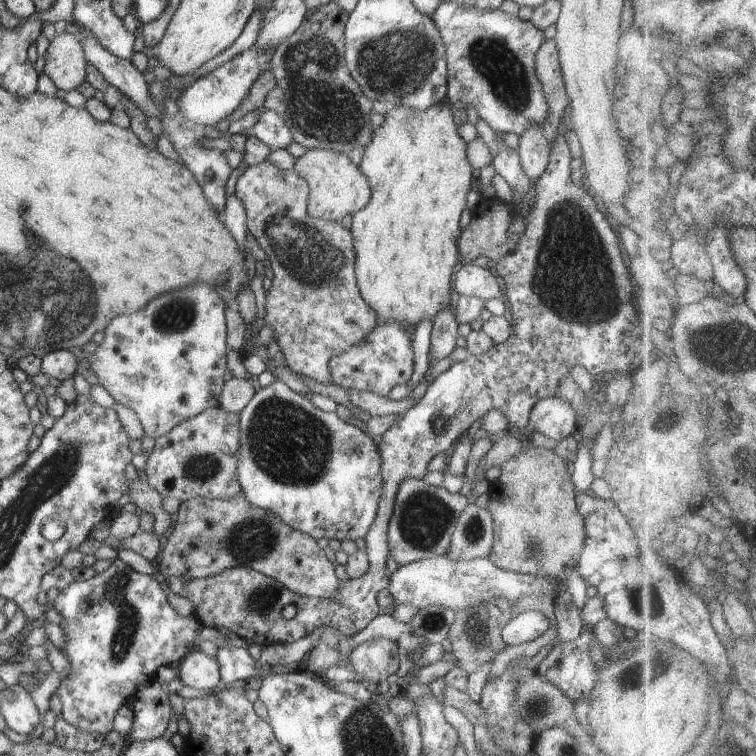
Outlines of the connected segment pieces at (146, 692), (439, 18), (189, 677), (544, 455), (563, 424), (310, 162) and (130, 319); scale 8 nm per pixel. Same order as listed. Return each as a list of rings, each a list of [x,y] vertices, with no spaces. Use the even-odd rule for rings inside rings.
[[[154,680],[141,684],[132,699],[133,723],[129,740],[145,741],[162,737],[173,717],[169,691]]]
[[[444,2],[431,14],[446,49],[446,100],[451,110],[474,106],[479,118],[496,134],[522,133],[549,118],[549,106],[535,73],[535,56],[546,40],[530,21],[506,14],[502,9],[483,11]]]
[[[198,648],[190,650],[178,663],[177,678],[182,681],[182,684],[209,691],[222,686],[217,659],[208,656]]]
[[[528,443],[524,450],[501,465],[500,478],[489,483],[487,491],[489,494],[487,509],[493,516],[495,538],[488,559],[498,568],[560,579],[577,566],[582,556],[587,532],[584,517],[580,514],[575,501],[575,486],[567,467],[563,458],[557,456],[554,450],[534,447]]]
[[[546,397],[534,404],[523,430],[530,430],[533,434],[540,432],[542,436],[560,442],[566,436],[579,433],[578,414],[579,412],[566,401],[558,397]]]
[[[309,149],[306,154],[296,158],[293,171],[308,183],[307,211],[311,217],[340,222],[344,216],[357,213],[370,202],[372,191],[368,179],[346,153],[330,149]]]
[[[196,283],[186,290],[158,296],[138,312],[117,316],[104,330],[104,340],[94,353],[86,355],[98,384],[120,402],[136,412],[146,436],[163,437],[181,422],[219,406],[226,374],[227,324],[225,304],[219,290]]]

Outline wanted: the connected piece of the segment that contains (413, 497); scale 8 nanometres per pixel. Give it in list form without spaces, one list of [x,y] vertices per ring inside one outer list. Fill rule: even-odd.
[[[404,479],[387,528],[390,558],[402,566],[444,555],[455,531],[458,515],[474,501],[475,495],[452,494],[442,487],[426,484],[422,479]]]

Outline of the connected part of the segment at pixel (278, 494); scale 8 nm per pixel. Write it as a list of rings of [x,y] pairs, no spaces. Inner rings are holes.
[[[275,381],[254,393],[239,412],[239,463],[235,474],[246,500],[277,516],[286,526],[312,538],[358,540],[374,522],[382,496],[381,454],[372,437],[343,422],[338,415],[316,408],[284,381]]]

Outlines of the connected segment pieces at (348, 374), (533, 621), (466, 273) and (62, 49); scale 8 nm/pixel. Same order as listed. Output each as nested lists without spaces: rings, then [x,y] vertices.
[[[397,323],[378,325],[372,334],[329,360],[329,373],[333,384],[342,386],[348,392],[357,390],[363,396],[366,392],[387,396],[394,386],[407,384],[412,376],[412,368],[414,368],[413,339],[412,327]]]
[[[526,611],[516,615],[507,625],[502,626],[502,638],[507,646],[522,644],[540,638],[550,624],[539,612]]]
[[[474,264],[459,265],[453,276],[453,290],[460,295],[480,297],[483,301],[501,296],[496,273]]]
[[[72,34],[55,35],[43,56],[44,74],[54,82],[56,88],[66,92],[77,89],[87,75],[87,60],[83,44]]]

